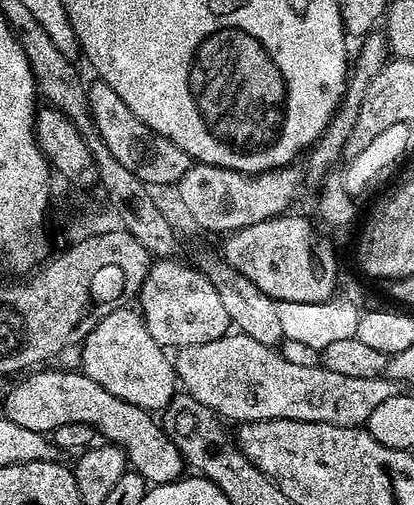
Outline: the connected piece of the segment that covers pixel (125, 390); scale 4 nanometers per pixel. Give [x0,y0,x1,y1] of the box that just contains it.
[78,306,177,410]

